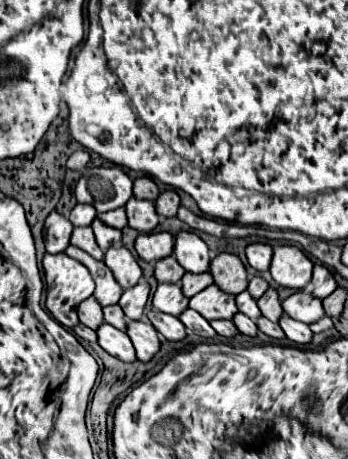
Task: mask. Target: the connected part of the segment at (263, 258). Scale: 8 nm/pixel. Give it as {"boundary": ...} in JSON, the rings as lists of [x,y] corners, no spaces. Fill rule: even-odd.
{"boundary":[[[251,243],[247,245],[247,261],[257,271],[267,271],[271,265],[273,249],[267,243]]]}

